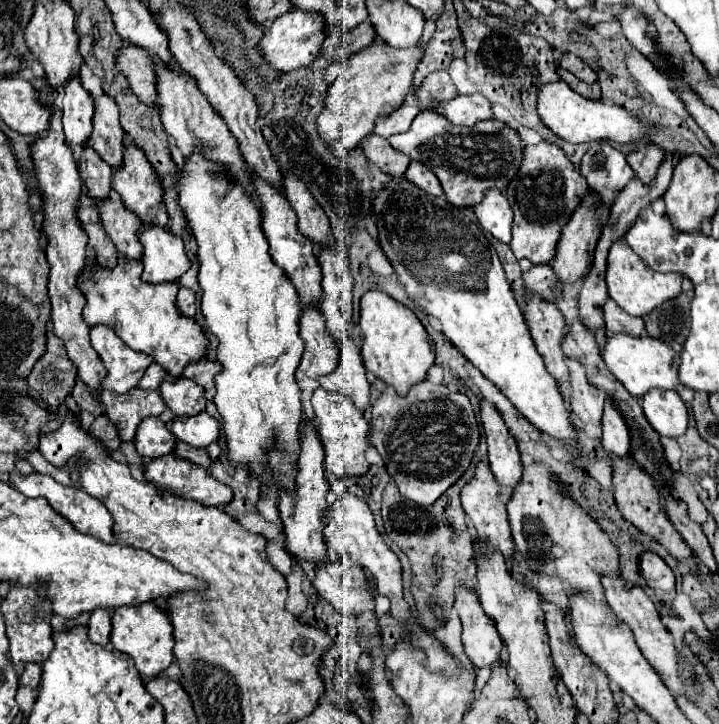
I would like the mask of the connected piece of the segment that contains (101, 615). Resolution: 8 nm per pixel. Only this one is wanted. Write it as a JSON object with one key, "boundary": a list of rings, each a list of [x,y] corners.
{"boundary":[[[93,610],[91,618],[89,618],[89,638],[101,646],[109,644],[109,634],[111,634],[111,614],[109,610]]]}

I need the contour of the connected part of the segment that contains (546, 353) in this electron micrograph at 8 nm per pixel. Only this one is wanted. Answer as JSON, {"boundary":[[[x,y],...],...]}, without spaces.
{"boundary":[[[527,294],[527,316],[525,322],[531,330],[533,342],[539,354],[545,360],[549,374],[561,382],[569,382],[569,368],[565,364],[565,354],[561,350],[563,338],[569,334],[569,324],[561,316],[559,308],[553,302],[537,298],[535,294]]]}

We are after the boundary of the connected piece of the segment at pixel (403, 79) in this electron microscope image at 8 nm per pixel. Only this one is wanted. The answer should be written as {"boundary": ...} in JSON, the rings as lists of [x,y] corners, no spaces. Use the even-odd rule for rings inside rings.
{"boundary":[[[377,42],[377,46],[369,46],[353,54],[347,60],[347,64],[337,64],[337,77],[327,88],[325,106],[321,114],[315,118],[317,132],[333,156],[345,158],[353,148],[357,148],[363,142],[363,138],[373,134],[373,126],[379,116],[391,114],[399,106],[403,106],[419,58],[421,58],[419,48],[389,50],[389,46]],[[389,62],[397,62],[397,66],[393,70],[385,70]]]}

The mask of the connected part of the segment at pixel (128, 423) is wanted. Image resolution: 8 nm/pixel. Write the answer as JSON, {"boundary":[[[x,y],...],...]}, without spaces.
{"boundary":[[[133,388],[127,394],[103,390],[101,400],[109,420],[117,426],[121,440],[133,440],[135,430],[143,418],[159,416],[167,408],[159,390],[143,388]]]}

